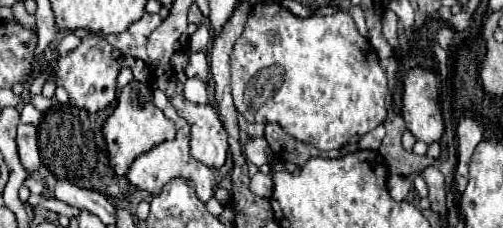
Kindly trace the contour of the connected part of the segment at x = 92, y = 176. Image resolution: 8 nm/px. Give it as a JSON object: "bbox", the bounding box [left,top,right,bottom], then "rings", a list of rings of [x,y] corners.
{"bbox":[37,103,135,197],"rings":[[[55,103],[43,115],[37,127],[39,153],[43,159],[43,165],[49,167],[49,171],[57,179],[67,179],[77,187],[87,187],[107,197],[125,197],[125,195],[131,195],[135,187],[127,181],[127,177],[115,175],[115,171],[109,167],[107,143],[103,137],[103,123],[107,115],[109,115],[109,109],[97,113],[97,117],[91,117],[87,111],[73,107],[69,103]]]}

